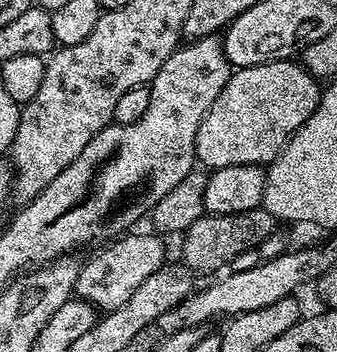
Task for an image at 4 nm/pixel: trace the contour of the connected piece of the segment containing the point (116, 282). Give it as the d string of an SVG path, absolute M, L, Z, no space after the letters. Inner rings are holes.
M127 232L108 241L102 248L96 249L99 251L88 262L84 261L80 265L74 297L94 306L99 312L116 310L121 308L121 304L125 304L125 300L129 300L129 296L133 296L133 292L137 292L144 280L149 280L153 272L164 266L168 261L167 250L163 247L164 239L155 232L135 233Z

